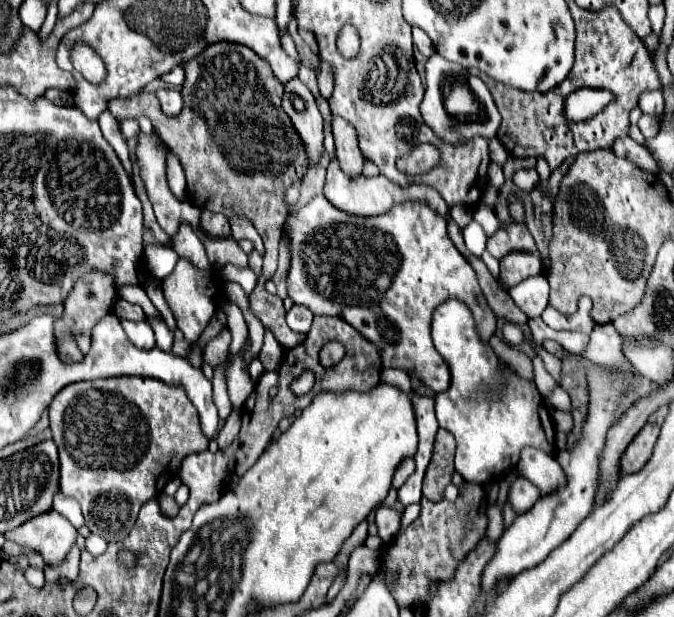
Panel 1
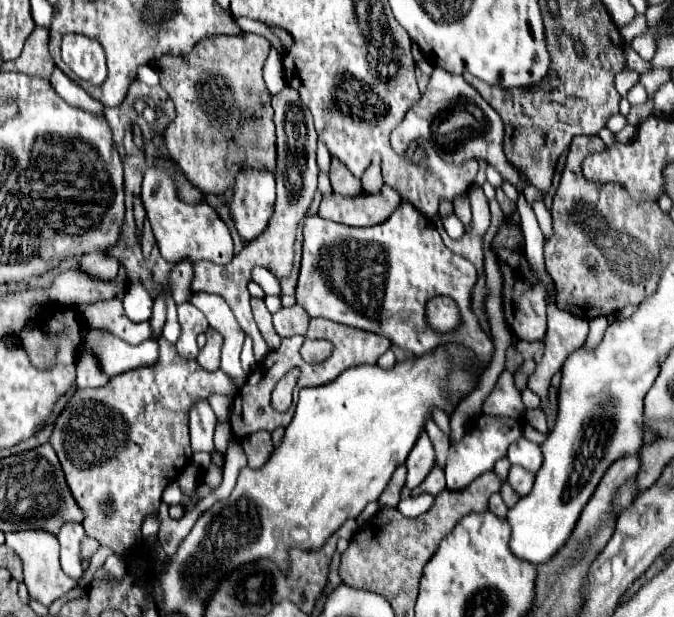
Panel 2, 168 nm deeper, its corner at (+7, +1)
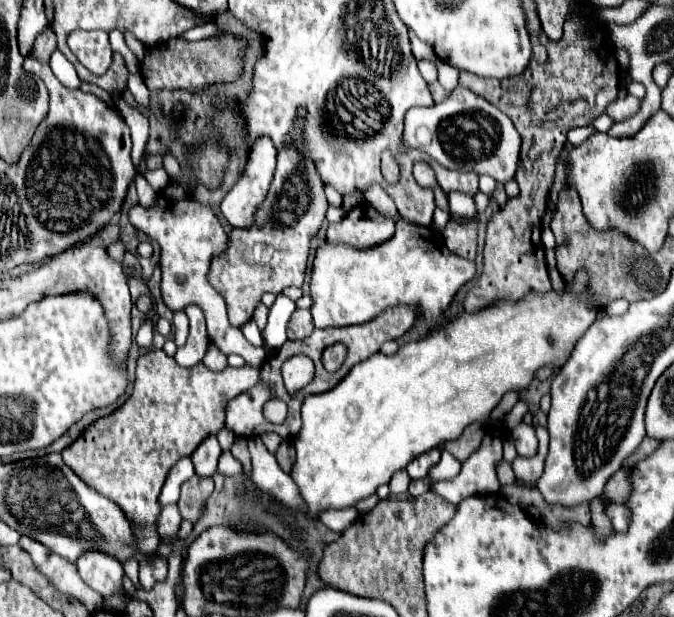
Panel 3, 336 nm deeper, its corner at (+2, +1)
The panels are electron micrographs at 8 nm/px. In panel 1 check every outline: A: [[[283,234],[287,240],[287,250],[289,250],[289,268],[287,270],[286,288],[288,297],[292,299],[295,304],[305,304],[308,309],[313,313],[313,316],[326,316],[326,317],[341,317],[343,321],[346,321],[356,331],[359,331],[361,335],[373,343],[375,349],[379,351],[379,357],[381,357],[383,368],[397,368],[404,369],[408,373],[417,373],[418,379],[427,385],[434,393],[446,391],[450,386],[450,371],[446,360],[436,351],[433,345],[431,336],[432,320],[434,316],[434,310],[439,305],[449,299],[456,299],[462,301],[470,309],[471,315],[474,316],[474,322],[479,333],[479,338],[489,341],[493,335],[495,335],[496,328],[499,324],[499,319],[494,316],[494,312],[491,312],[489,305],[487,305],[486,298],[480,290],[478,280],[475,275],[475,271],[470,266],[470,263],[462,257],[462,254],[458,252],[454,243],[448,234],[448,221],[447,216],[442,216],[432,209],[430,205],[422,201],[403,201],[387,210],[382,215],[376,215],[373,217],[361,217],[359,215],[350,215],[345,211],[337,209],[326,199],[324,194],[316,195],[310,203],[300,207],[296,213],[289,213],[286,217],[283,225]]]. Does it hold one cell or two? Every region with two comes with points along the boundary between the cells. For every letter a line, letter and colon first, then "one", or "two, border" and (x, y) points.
A: one

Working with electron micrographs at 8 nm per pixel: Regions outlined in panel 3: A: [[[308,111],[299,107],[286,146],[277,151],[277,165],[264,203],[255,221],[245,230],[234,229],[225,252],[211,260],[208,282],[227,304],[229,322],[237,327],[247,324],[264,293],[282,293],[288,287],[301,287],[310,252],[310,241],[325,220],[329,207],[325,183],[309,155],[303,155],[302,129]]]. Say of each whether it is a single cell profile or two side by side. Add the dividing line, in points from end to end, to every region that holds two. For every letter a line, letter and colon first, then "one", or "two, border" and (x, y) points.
A: one

